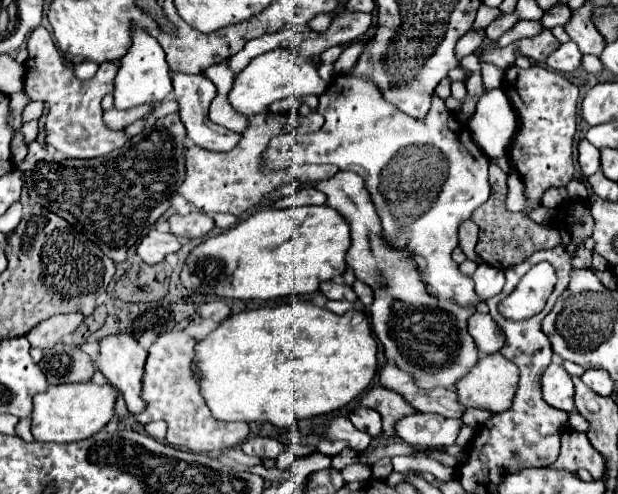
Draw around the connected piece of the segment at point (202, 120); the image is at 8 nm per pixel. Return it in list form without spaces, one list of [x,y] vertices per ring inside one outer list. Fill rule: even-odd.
[[[176,72],[174,74],[174,96],[176,96],[176,102],[180,104],[180,118],[188,130],[188,138],[194,140],[196,146],[204,148],[204,150],[212,150],[212,152],[228,152],[232,148],[238,146],[242,134],[236,134],[224,126],[218,126],[214,124],[210,118],[208,118],[208,104],[210,100],[216,96],[216,86],[204,78],[202,74],[196,74],[196,76],[188,76],[188,74],[182,74],[182,72]]]

